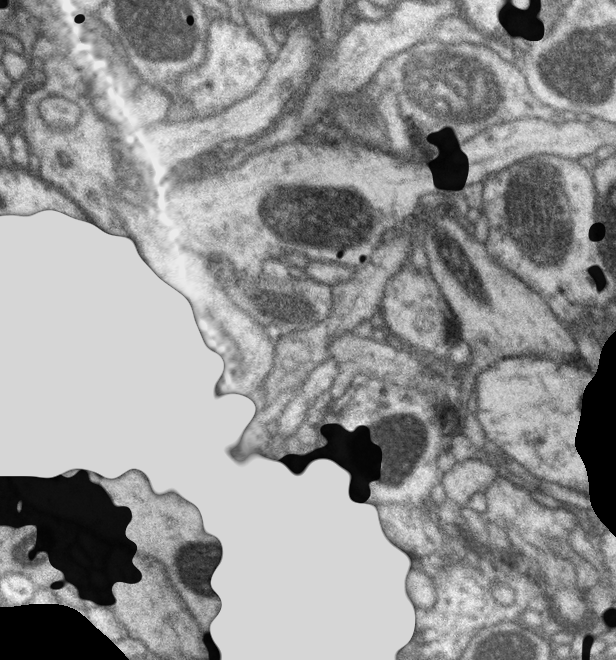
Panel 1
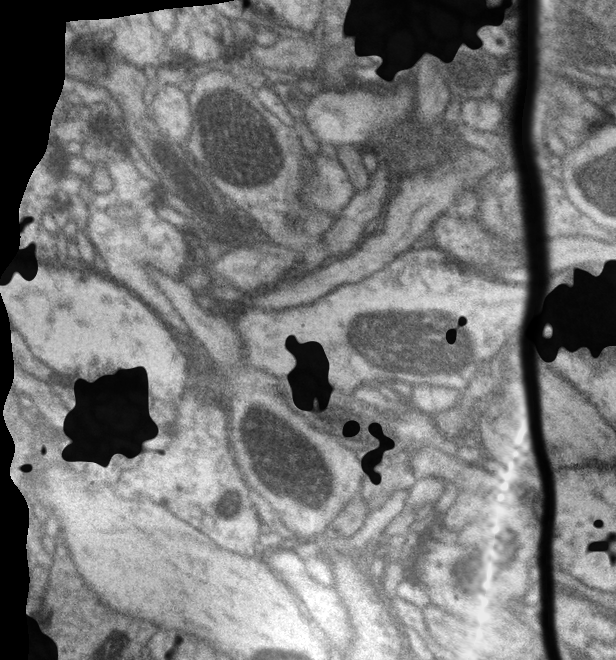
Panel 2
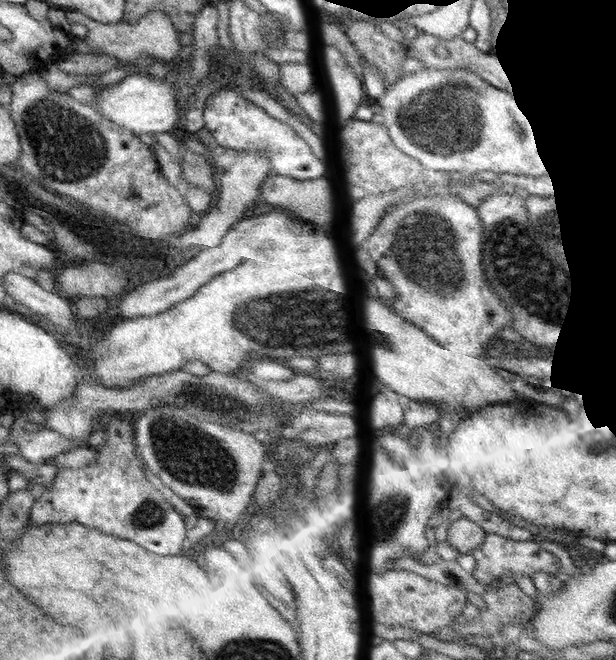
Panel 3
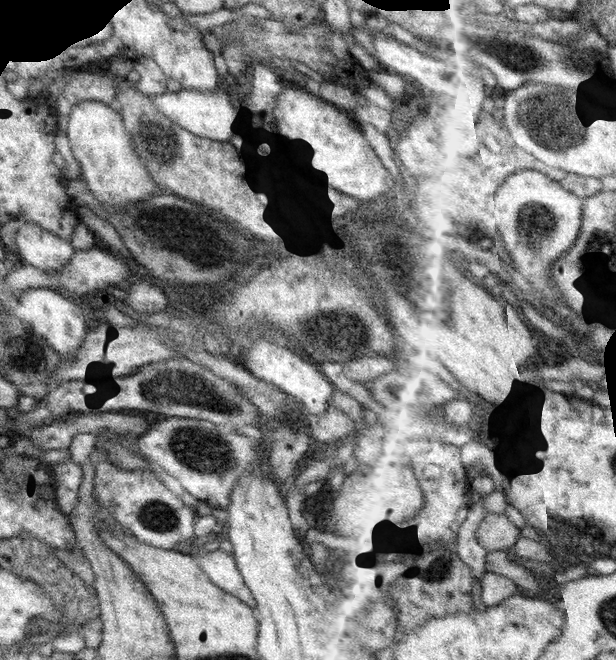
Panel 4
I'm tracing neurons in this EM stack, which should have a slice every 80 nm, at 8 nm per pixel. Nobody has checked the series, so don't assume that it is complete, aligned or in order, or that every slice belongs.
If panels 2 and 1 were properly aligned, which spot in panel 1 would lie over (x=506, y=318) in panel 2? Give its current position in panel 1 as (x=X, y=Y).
(x=406, y=195)

